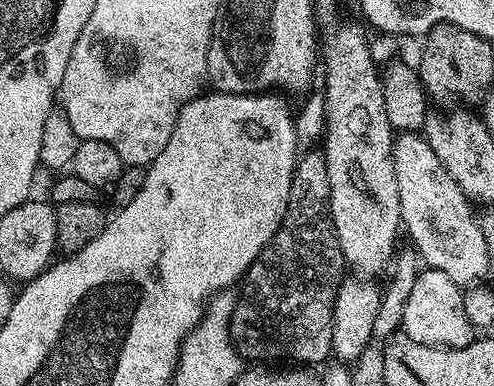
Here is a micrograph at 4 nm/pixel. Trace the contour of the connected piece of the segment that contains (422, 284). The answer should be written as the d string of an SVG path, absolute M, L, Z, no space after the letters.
M419 270L416 285L412 285L412 293L408 293L408 301L404 305L401 330L412 337L412 341L433 347L466 347L473 343L476 329L468 321L468 313L464 313L462 293L463 288L454 283L448 273Z

